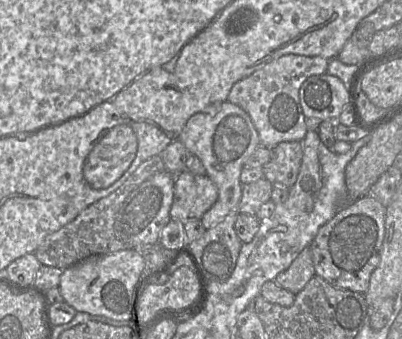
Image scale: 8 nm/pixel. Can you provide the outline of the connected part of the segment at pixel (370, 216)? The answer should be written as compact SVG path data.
M371 194L350 201L340 208L330 221L320 227L310 244L315 274L334 287L365 294L369 288L371 274L379 264L384 239L385 215L386 207Z

